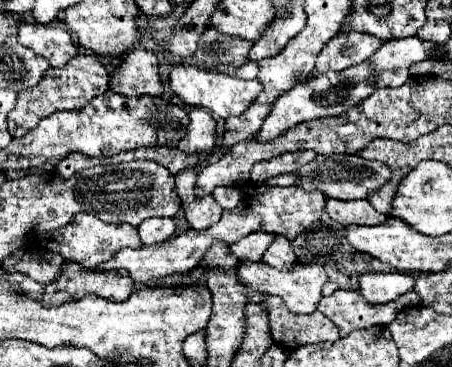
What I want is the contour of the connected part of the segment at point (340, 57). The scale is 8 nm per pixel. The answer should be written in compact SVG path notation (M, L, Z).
M356 30L338 34L322 48L316 60L316 70L318 72L328 72L328 70L342 72L354 64L368 60L368 56L372 56L382 44L384 40L372 34L356 32Z

